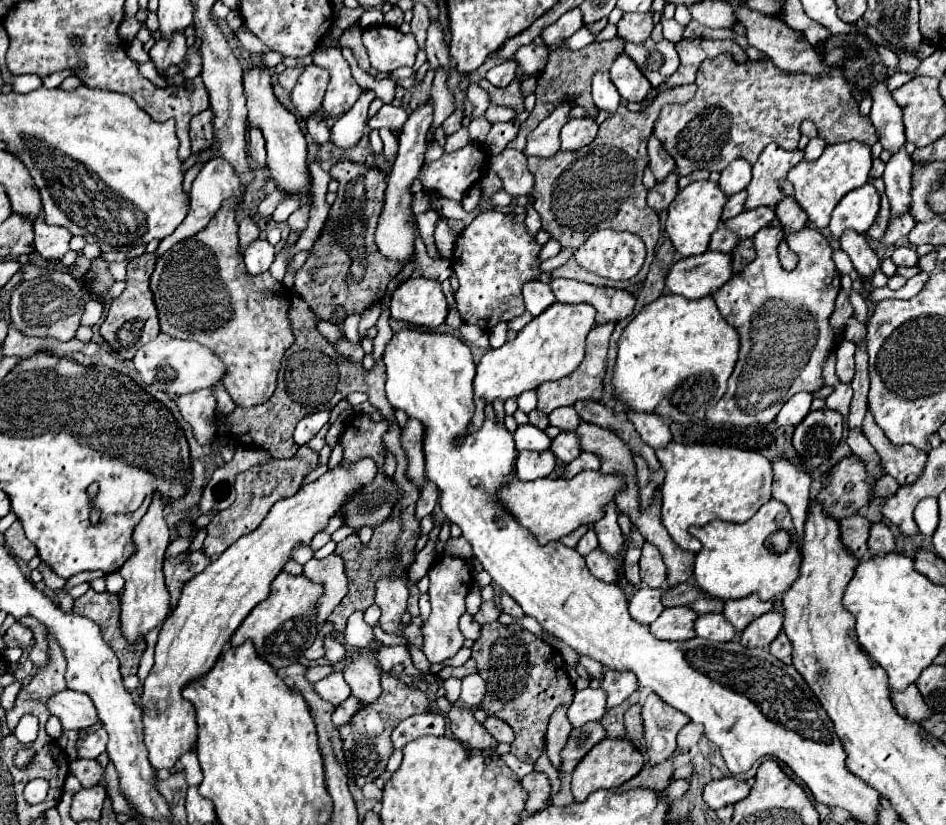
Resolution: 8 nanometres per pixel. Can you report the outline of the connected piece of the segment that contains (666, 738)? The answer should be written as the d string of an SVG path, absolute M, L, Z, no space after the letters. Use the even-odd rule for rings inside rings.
M649 694L647 702L643 704L643 726L645 726L645 742L649 754L649 764L663 762L671 758L677 744L677 732L689 722L685 714L665 704L657 694Z

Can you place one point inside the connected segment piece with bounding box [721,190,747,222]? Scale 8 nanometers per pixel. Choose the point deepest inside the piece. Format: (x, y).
(736, 204)

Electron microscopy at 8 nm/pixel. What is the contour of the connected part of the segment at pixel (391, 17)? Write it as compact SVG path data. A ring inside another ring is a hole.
M394 5L392 9L384 15L384 22L386 25L399 28L404 22L404 13L398 6Z

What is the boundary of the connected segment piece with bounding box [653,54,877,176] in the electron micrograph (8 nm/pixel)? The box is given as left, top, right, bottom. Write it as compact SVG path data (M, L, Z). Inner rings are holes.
M721 54L711 60L703 60L697 70L697 92L687 104L667 104L661 108L661 114L655 122L653 134L659 138L663 148L675 158L679 168L679 176L687 176L695 170L717 170L727 168L731 160L743 158L749 164L755 164L763 148L771 142L781 148L795 150L799 144L799 126L803 120L813 120L819 136L827 144L859 140L863 144L875 144L877 132L869 116L859 114L859 102L853 96L853 88L849 82L835 70L835 74L827 74L827 78L811 78L807 74L791 74L779 70L771 60L747 60L745 64L735 62L729 54Z

